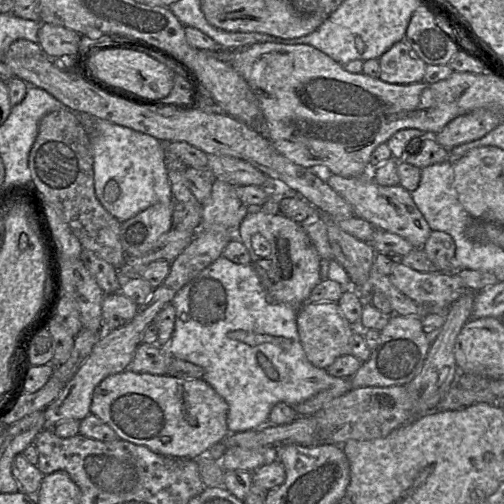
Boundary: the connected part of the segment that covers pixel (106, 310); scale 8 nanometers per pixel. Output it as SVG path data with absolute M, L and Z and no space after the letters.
M122 293L105 295L102 301L102 322L105 330L125 326L137 314L138 306Z

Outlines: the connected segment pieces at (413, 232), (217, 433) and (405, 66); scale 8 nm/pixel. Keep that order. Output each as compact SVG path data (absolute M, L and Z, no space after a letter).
M327 173L325 182L351 205L356 217L368 221L376 228L376 230L382 230L385 232L397 234L408 240L415 248L422 248L429 238L432 230L428 222L413 201L411 192L406 190L401 185L381 186L374 181L371 173L352 178L346 178L339 175Z
M125 370L108 376L94 389L90 414L107 424L118 439L174 458L199 459L229 434L228 405L202 379L180 379Z
M404 40L391 46L378 62L379 79L386 83L423 82L426 64Z

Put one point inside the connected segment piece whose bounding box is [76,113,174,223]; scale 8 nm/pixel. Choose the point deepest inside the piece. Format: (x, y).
(130, 175)

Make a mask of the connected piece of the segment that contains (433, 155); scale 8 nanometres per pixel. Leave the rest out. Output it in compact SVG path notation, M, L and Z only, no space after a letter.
M433 136L412 140L405 150L403 161L420 169L450 160L450 151L439 145Z

